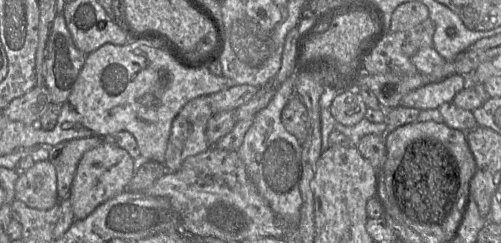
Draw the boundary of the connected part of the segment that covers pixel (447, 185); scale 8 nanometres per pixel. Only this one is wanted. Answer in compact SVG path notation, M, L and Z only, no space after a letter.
M417 140L407 147L393 181L393 191L400 210L424 226L441 225L448 219L459 187L460 175L455 159L441 144L424 140Z

